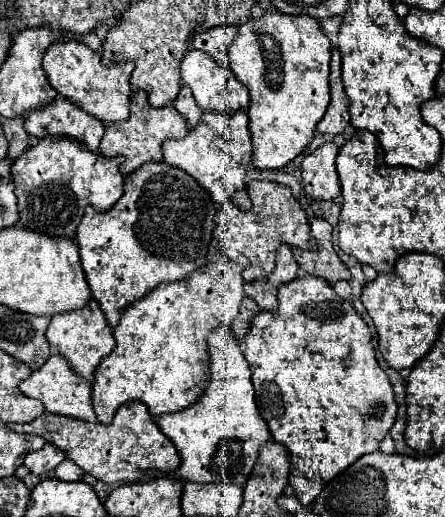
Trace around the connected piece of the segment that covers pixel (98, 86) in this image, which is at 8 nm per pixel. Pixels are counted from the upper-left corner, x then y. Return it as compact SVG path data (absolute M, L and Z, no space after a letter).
M68 41L68 43L54 43L46 49L44 55L44 71L50 81L50 85L68 101L78 105L88 115L96 117L104 125L114 121L126 121L130 117L130 73L134 69L134 63L120 63L106 67L100 61L100 55L88 49L84 43Z

